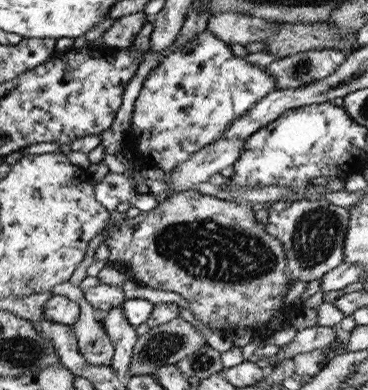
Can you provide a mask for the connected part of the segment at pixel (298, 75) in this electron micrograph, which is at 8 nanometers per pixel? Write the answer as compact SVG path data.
M335 49L303 51L273 61L267 74L275 78L277 90L297 89L329 77L345 59L345 53Z

